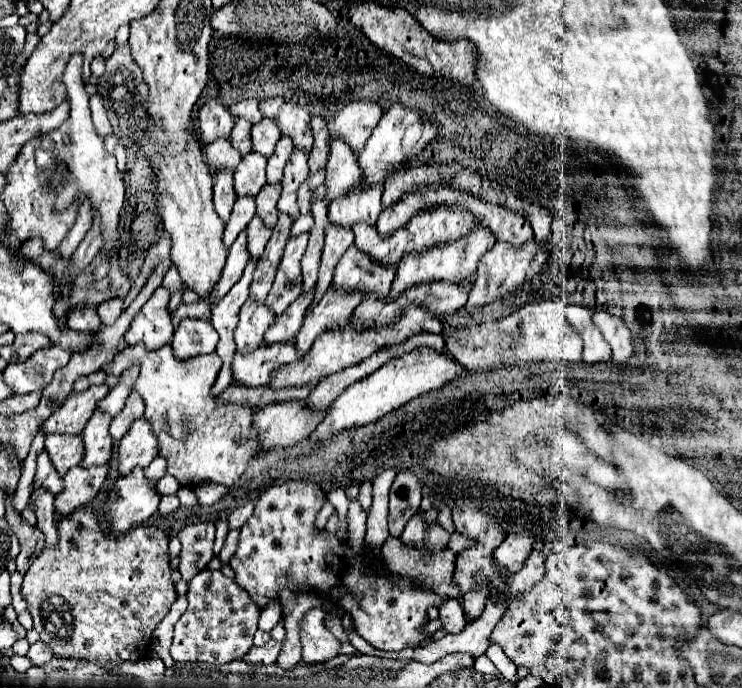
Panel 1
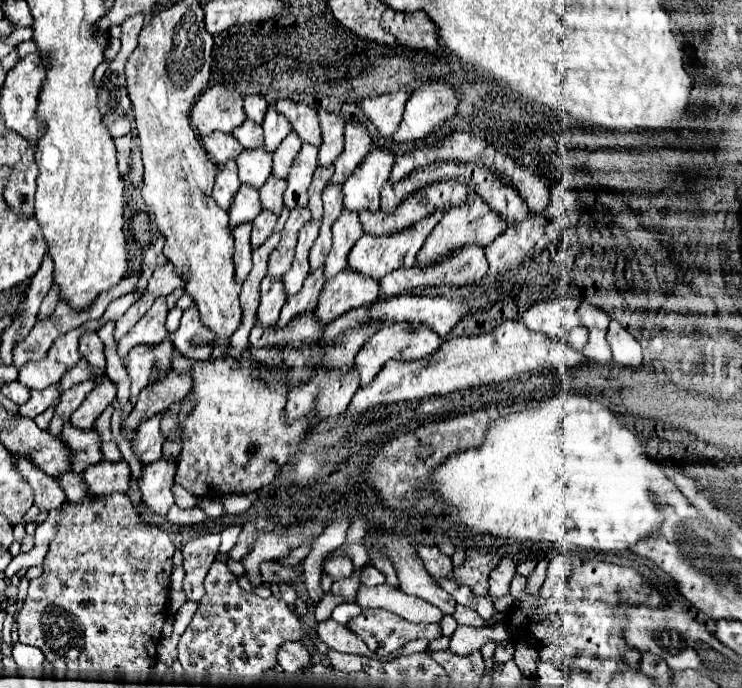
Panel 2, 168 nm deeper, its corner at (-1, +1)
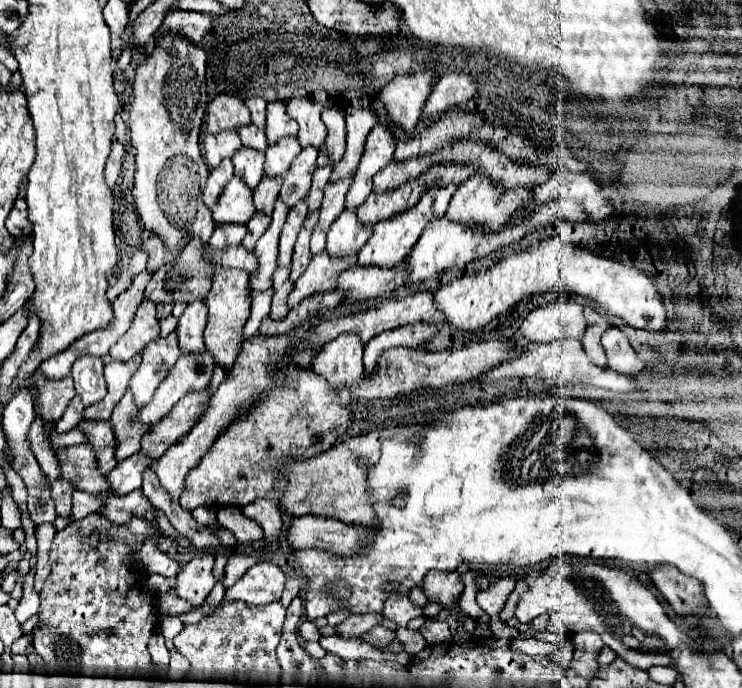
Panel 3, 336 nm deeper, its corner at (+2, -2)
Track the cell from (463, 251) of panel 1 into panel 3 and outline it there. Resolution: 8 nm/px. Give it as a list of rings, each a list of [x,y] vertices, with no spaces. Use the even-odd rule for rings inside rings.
[[[483,172],[473,174],[473,178],[467,178],[463,184],[459,184],[457,192],[451,198],[447,216],[449,220],[463,222],[469,226],[485,226],[489,230],[499,230],[503,224],[511,218],[515,210],[519,210],[523,204],[533,200],[533,192],[529,188],[515,188],[515,190],[505,190],[497,184],[493,184],[491,178],[483,176]]]

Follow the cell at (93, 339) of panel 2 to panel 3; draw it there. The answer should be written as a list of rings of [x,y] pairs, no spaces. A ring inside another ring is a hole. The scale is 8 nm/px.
[[[79,358],[73,364],[71,376],[75,380],[77,396],[83,400],[85,406],[97,404],[105,398],[107,386],[103,378],[103,360],[101,358]]]

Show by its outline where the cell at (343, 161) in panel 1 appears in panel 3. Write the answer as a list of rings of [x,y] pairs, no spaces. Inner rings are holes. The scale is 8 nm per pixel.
[[[355,110],[353,114],[347,114],[347,150],[341,162],[333,166],[331,174],[333,182],[347,178],[357,170],[365,148],[365,138],[375,124],[377,124],[377,114],[373,110]]]

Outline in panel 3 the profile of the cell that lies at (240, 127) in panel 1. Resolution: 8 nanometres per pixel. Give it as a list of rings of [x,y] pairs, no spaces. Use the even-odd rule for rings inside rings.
[[[253,124],[241,126],[241,128],[237,128],[237,134],[239,134],[243,146],[253,148],[253,150],[259,150],[259,152],[265,152],[267,150],[265,132],[263,130],[257,130],[257,126],[253,126]]]

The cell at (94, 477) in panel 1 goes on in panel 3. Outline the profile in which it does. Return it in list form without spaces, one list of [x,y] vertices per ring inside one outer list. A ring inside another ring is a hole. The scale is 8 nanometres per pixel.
[[[141,452],[123,460],[113,472],[107,474],[109,484],[113,486],[113,492],[117,496],[125,496],[133,490],[139,490],[143,484],[143,472],[147,468],[151,468],[151,464],[153,464],[153,460]]]

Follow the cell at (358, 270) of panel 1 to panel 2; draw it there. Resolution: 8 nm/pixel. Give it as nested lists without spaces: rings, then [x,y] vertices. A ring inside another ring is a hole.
[[[438,211],[436,215],[432,215],[432,219],[424,219],[424,223],[416,223],[412,231],[400,231],[402,235],[388,235],[388,239],[376,239],[376,235],[362,235],[348,255],[348,269],[368,275],[372,279],[382,279],[386,273],[392,273],[402,267],[412,267],[416,259],[416,251],[422,247],[424,239],[430,235],[432,227],[440,219],[442,219],[442,213]]]

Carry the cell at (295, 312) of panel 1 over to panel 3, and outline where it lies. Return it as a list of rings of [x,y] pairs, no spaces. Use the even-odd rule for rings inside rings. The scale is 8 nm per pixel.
[[[327,252],[315,254],[303,276],[295,282],[295,290],[289,296],[289,306],[297,306],[303,298],[315,292],[331,292],[337,288],[337,278],[341,272],[357,264],[357,254],[347,258],[331,258]]]

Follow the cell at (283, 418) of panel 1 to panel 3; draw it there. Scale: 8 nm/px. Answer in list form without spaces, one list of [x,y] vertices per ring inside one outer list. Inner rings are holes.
[[[341,334],[321,348],[311,364],[311,370],[333,384],[335,390],[343,390],[341,384],[359,384],[365,378],[363,350],[365,344],[359,334]]]

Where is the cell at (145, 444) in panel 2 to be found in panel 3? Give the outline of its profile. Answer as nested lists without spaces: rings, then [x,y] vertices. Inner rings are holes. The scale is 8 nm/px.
[[[207,390],[189,392],[187,396],[183,396],[171,410],[171,414],[167,414],[159,424],[151,426],[151,432],[143,438],[141,452],[149,454],[149,458],[153,460],[163,456],[169,446],[177,444],[181,438],[189,434],[189,430],[197,424],[207,406],[209,406]]]

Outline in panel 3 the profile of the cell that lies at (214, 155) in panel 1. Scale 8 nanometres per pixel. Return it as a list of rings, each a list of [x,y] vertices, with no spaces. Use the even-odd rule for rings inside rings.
[[[235,130],[219,132],[219,134],[207,134],[203,140],[203,152],[205,162],[215,168],[223,158],[231,158],[237,150],[241,150],[241,140]]]

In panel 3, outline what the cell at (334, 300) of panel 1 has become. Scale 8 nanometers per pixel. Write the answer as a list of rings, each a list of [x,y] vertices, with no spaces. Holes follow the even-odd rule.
[[[403,262],[391,268],[353,266],[341,274],[339,290],[345,292],[345,302],[377,298],[403,286],[407,276],[409,276],[409,270],[405,268]]]

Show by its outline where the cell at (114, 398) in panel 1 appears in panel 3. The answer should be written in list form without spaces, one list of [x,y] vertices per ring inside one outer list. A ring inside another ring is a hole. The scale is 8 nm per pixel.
[[[171,332],[167,338],[153,340],[145,346],[143,362],[141,362],[139,370],[133,374],[131,384],[129,384],[137,406],[143,408],[153,398],[153,392],[165,380],[167,372],[173,368],[179,354],[181,352],[179,352],[175,332]]]

